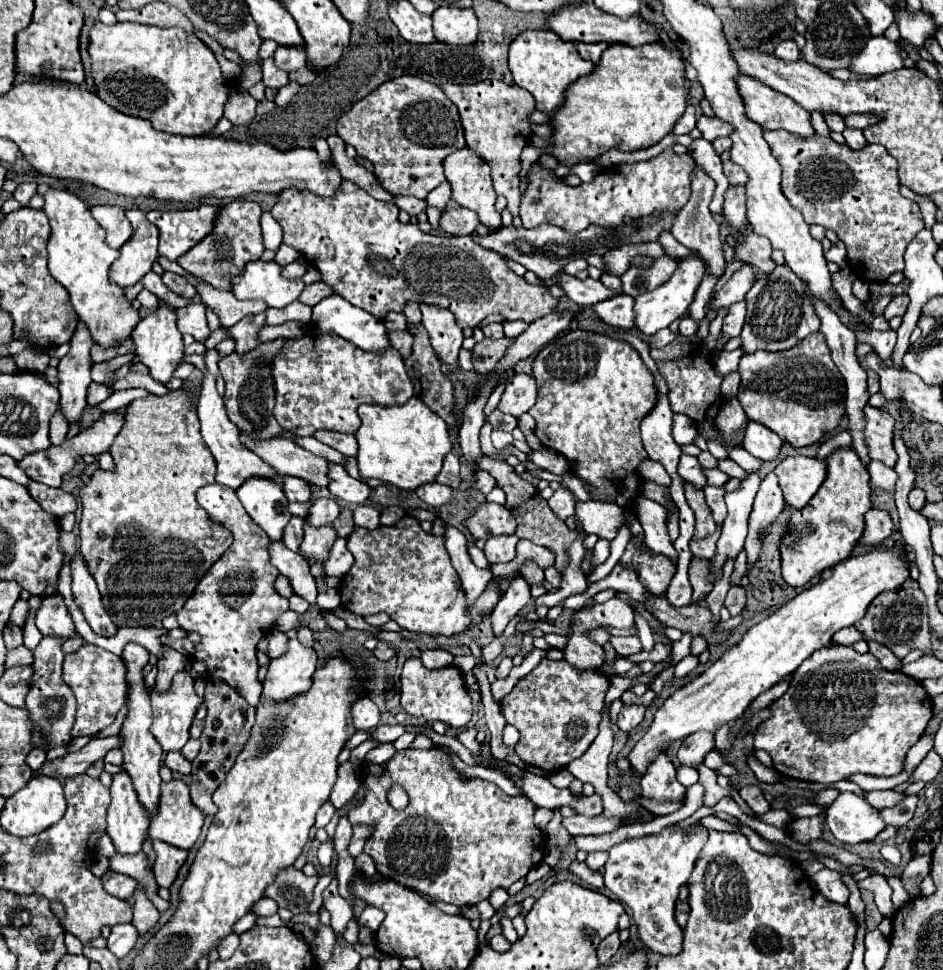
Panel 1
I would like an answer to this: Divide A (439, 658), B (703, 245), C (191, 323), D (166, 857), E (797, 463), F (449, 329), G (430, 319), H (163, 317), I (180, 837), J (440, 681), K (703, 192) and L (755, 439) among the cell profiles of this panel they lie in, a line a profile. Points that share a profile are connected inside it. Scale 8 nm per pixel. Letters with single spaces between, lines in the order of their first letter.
A
B K
C
D
E
F G
H
I
J
L

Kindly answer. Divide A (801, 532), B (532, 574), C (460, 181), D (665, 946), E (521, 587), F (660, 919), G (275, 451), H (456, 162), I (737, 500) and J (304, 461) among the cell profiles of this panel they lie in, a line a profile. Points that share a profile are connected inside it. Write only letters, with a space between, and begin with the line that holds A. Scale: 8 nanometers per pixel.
A
B
C H
D F
E
G J
I

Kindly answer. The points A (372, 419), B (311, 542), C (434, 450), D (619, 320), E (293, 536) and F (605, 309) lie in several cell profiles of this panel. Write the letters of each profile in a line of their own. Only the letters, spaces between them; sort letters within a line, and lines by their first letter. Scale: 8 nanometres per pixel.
A C
B
D F
E

